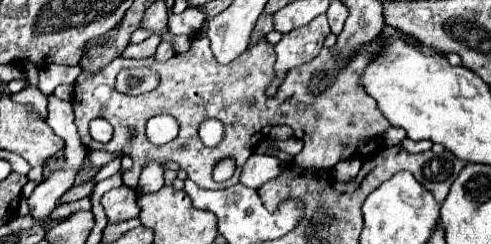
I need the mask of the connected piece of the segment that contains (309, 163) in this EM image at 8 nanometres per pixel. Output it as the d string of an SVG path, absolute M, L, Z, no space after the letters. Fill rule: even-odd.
M385 26L383 32L369 44L365 44L345 66L337 66L337 56L331 54L331 48L323 48L311 62L297 66L285 74L283 84L279 86L275 96L267 96L265 88L275 78L275 46L269 44L265 38L261 38L257 44L249 46L239 58L235 58L231 64L217 64L215 56L209 48L209 38L205 30L197 32L197 36L191 42L191 48L183 54L175 54L167 62L155 62L153 58L145 60L123 60L115 58L107 66L103 66L99 72L81 72L75 82L75 124L81 136L81 142L85 148L95 150L125 150L133 158L133 167L122 175L123 184L138 186L141 168L145 162L155 160L159 164L165 164L167 160L177 162L189 178L207 190L217 188L229 188L239 182L241 168L247 162L247 158L253 154L253 148L257 142L265 140L269 136L269 128L275 124L287 124L293 130L293 136L303 140L303 156L299 158L301 168L309 170L331 170L337 162L347 160L357 154L357 148L363 140L375 140L383 132L391 128L389 120L379 110L377 102L365 92L365 88L359 84L361 74L365 66L369 66L375 58L375 54L381 54L389 38L403 38L405 44L411 44L415 48L421 46L421 52L429 54L441 54L431 46L421 44L411 34L405 34L393 26ZM123 68L151 68L159 74L159 86L151 92L129 96L115 90L115 78ZM313 78L327 80L327 88L319 94L309 92L309 82ZM157 114L171 114L179 122L179 134L175 140L171 140L165 146L153 146L145 136L145 124L149 118ZM95 118L105 118L113 126L113 138L109 142L95 142L89 134L89 122ZM205 118L219 118L227 126L227 140L223 140L215 148L203 146L199 140L197 128ZM225 156L233 156L237 160L237 172L227 182L213 182L211 172L215 162L219 162Z

